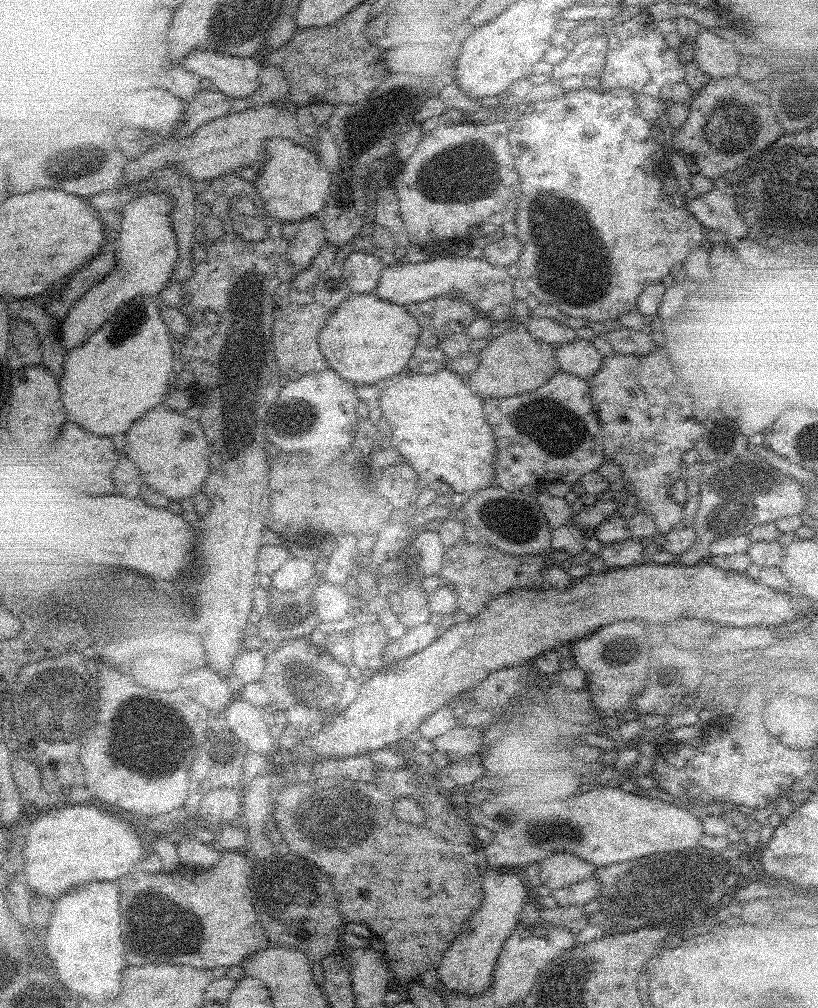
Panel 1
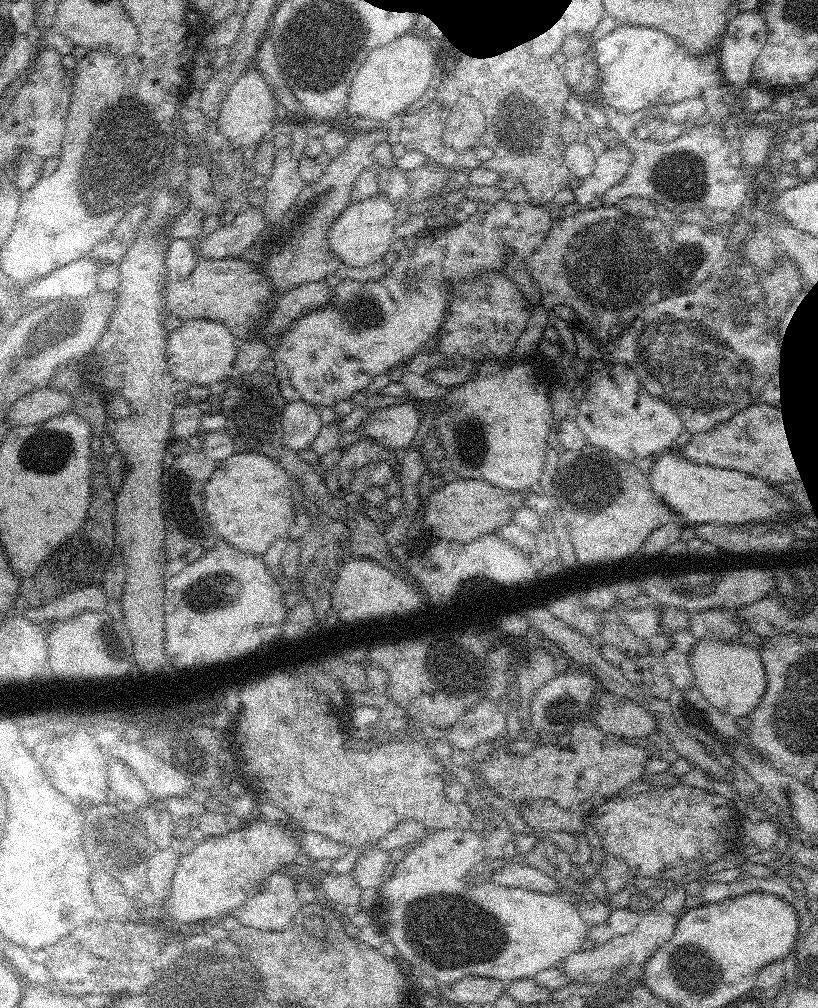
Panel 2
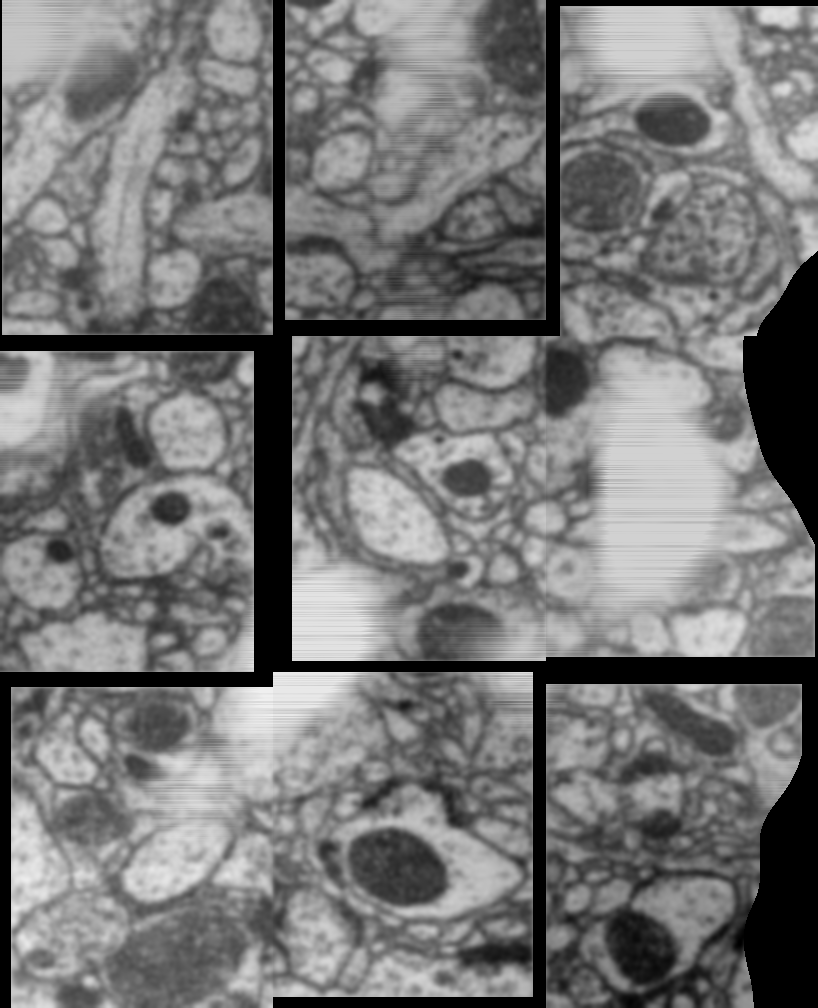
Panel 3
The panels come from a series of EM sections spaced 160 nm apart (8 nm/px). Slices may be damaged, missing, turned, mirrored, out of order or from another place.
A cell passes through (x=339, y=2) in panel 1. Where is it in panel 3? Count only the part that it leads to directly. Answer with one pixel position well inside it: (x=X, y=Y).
(x=236, y=32)

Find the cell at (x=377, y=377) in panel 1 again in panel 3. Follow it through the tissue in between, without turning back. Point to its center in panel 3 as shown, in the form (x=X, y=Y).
(x=187, y=430)

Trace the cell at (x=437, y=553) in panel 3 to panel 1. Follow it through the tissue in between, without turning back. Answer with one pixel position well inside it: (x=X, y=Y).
(x=438, y=422)

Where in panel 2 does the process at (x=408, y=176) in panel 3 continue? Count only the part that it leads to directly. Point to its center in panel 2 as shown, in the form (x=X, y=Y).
(x=300, y=251)

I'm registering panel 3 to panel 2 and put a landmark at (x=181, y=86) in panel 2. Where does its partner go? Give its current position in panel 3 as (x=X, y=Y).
(x=161, y=12)

